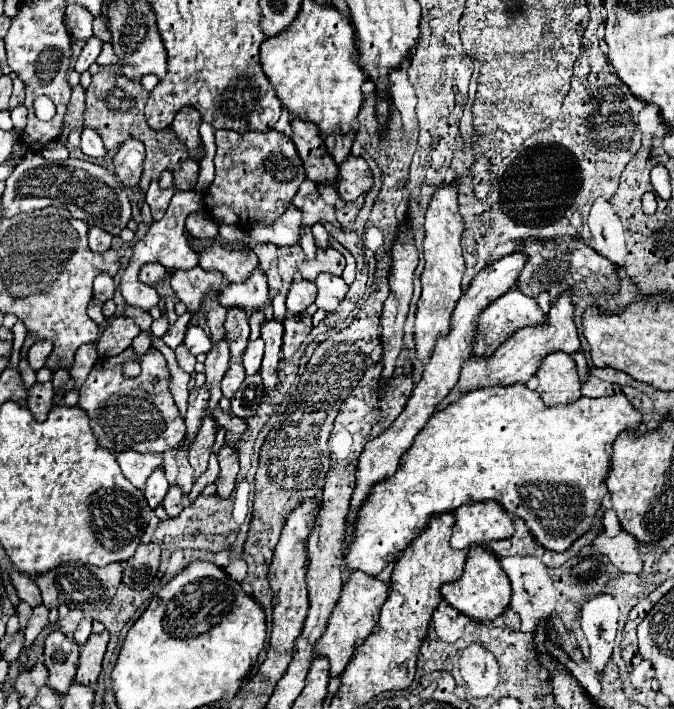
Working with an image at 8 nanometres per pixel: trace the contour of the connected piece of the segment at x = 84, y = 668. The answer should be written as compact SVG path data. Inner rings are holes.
M103 630L101 634L91 634L89 640L81 646L81 658L79 658L77 676L75 676L79 684L95 688L107 642L109 642L109 632Z

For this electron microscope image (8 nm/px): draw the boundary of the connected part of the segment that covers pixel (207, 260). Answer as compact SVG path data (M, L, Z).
M209 244L199 252L199 266L203 270L219 270L229 282L243 282L259 266L253 250L231 250L229 244Z

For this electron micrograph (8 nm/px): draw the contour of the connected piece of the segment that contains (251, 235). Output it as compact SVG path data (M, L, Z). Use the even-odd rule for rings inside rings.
M293 204L287 206L287 212L275 224L251 224L247 228L247 244L255 248L259 242L271 242L277 246L293 246L299 242L301 228L301 210Z

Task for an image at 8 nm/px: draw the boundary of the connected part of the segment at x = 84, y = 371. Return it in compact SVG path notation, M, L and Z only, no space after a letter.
M83 344L83 348L75 354L75 362L71 366L71 376L75 380L75 390L79 390L79 386L83 384L83 380L87 378L89 370L93 368L97 360L97 350L95 344Z

